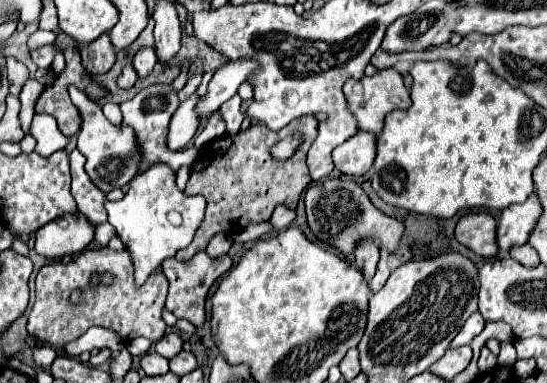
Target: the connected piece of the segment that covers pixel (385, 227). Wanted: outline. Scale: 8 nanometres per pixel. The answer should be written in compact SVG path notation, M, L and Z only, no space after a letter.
M327 179L323 183L311 185L305 193L305 209L307 209L307 223L309 223L311 231L315 233L315 237L321 243L341 251L345 257L349 257L355 251L355 247L361 239L373 239L379 245L381 261L379 261L375 277L369 283L371 291L379 291L391 275L387 259L399 247L399 241L405 233L405 225L401 221L381 213L369 201L369 197L365 195L365 191L359 185L355 185L353 181L343 181L343 179Z

